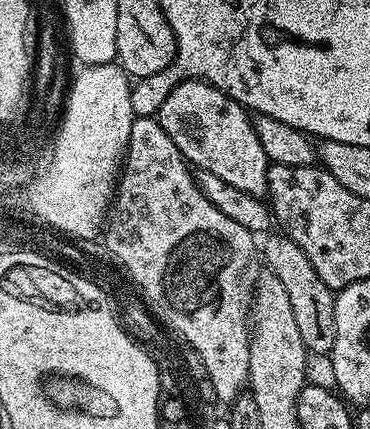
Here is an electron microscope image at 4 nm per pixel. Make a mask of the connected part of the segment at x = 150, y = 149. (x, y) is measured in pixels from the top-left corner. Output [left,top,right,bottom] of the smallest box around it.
[105,116,255,401]

